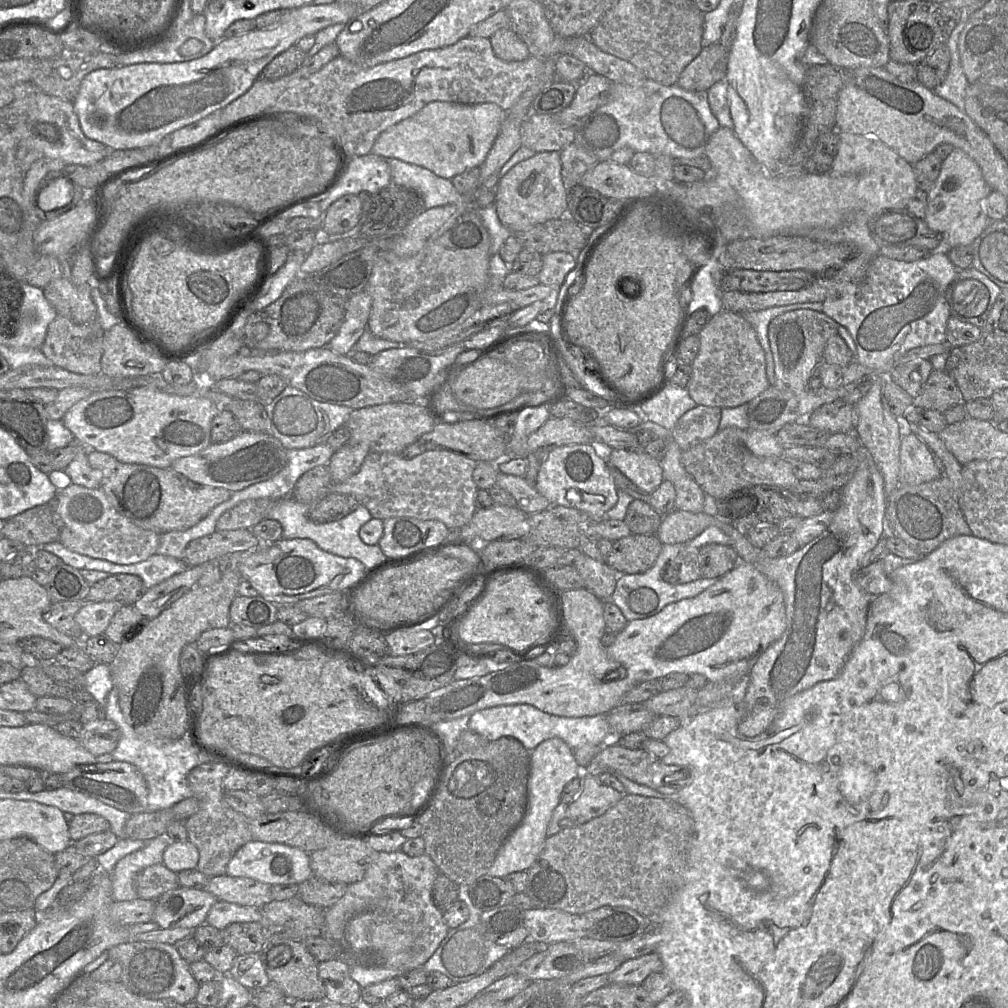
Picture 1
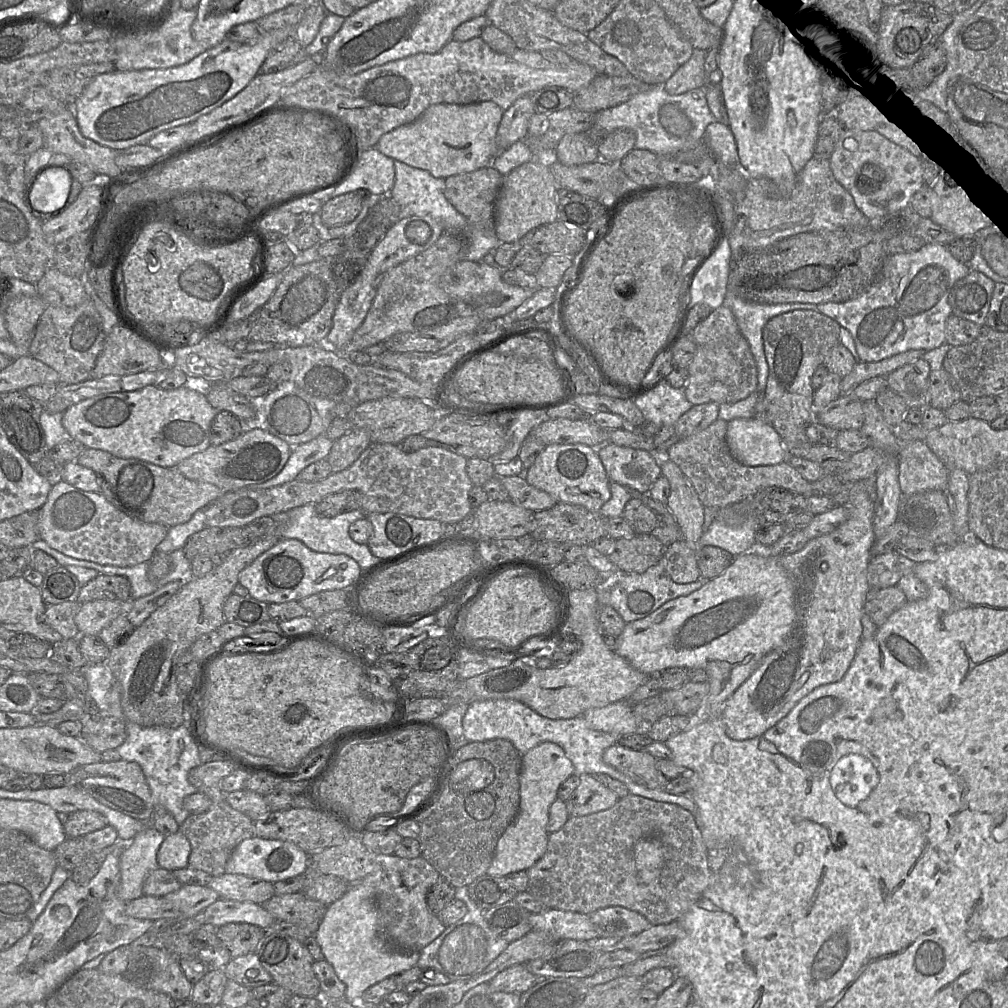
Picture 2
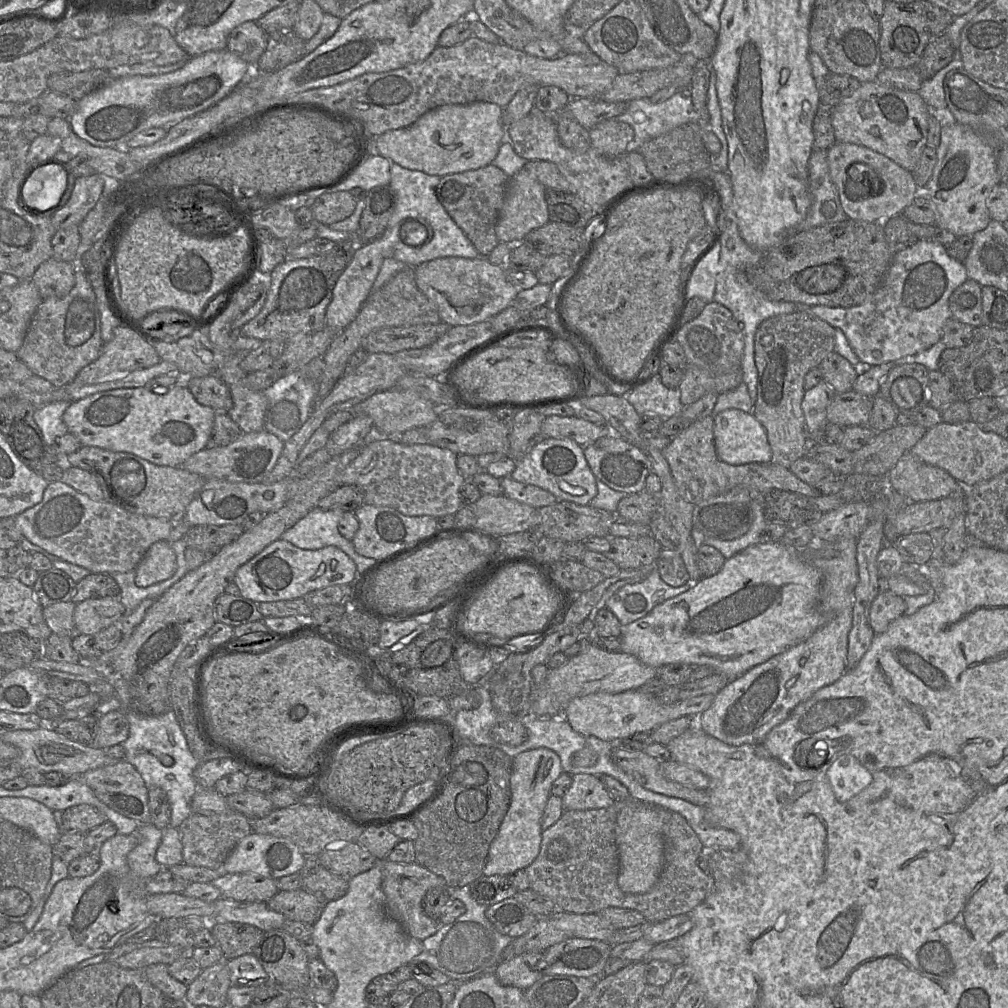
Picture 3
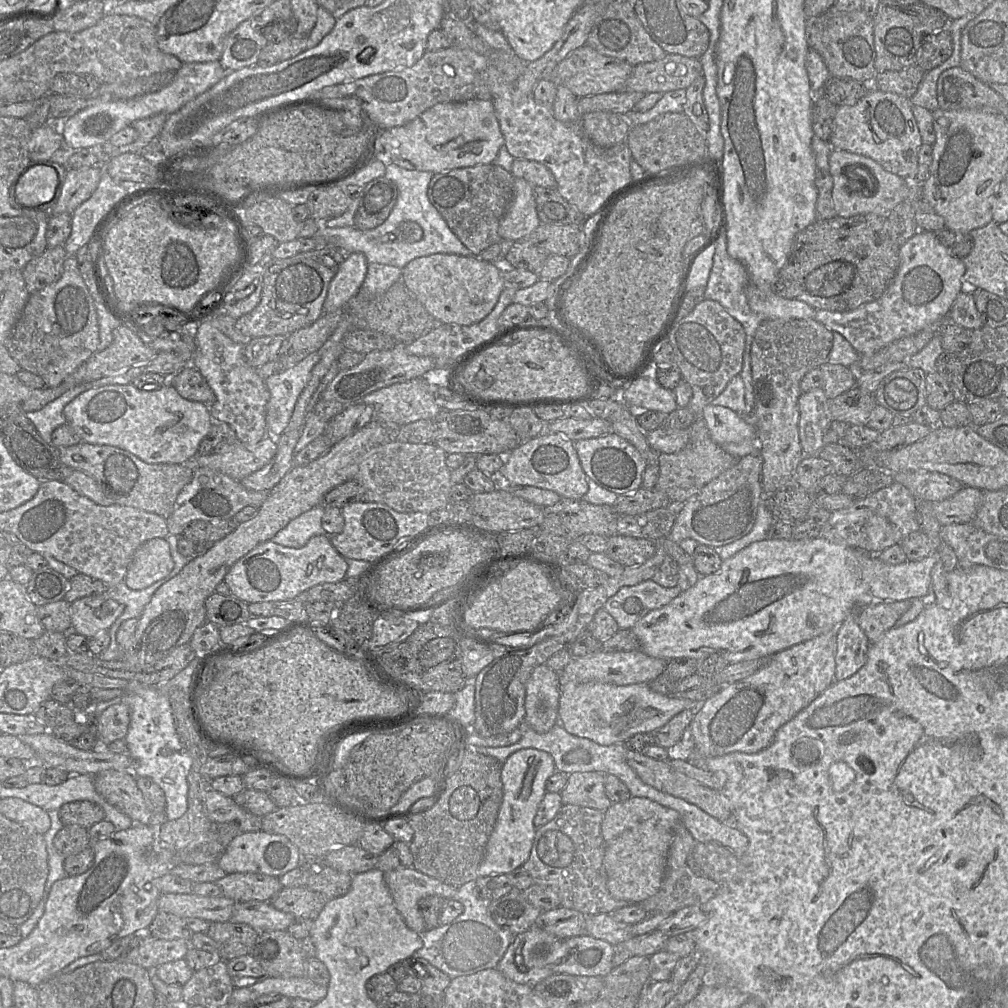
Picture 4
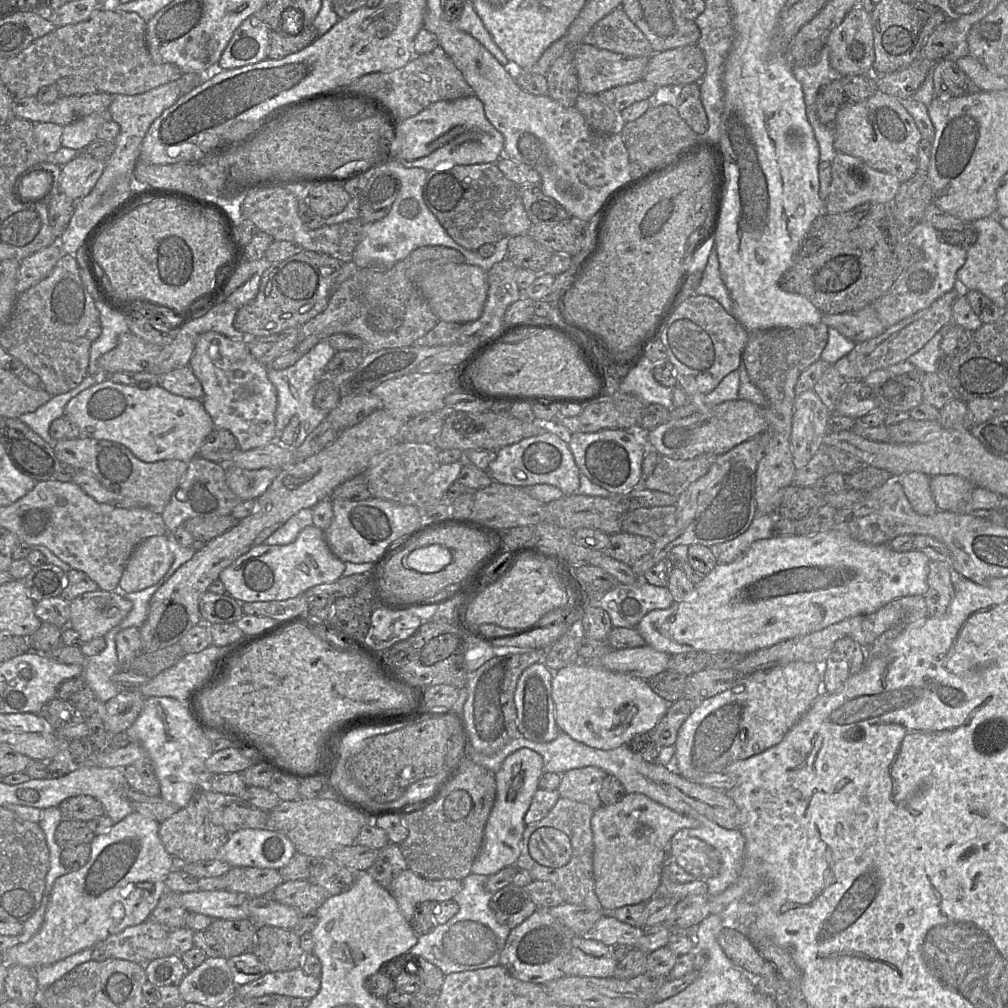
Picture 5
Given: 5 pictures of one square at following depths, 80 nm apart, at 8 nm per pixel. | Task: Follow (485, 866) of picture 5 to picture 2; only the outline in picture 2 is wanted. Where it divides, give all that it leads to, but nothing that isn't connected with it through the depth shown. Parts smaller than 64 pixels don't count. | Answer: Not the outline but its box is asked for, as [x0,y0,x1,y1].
[486,742,573,876]

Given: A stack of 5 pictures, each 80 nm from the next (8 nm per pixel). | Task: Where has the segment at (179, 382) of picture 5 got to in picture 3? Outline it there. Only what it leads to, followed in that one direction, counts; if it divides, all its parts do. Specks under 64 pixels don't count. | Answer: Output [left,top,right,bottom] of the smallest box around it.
[185,375,233,412]

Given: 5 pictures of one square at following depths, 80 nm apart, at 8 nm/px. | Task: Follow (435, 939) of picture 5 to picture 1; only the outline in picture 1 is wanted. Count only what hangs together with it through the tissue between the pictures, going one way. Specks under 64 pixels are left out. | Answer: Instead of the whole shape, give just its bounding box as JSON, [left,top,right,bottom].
[420,885,512,983]

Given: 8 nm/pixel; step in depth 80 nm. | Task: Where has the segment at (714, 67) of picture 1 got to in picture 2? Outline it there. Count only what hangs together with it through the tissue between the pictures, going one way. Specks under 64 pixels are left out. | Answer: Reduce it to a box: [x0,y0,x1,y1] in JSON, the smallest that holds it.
[664,49,708,95]

